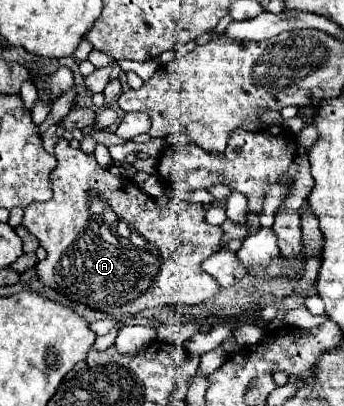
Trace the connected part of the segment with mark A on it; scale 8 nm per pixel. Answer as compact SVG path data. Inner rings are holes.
M64 137L58 139L54 155L58 157L58 165L52 171L54 197L24 209L24 227L36 235L40 245L48 251L46 261L36 265L40 279L48 287L64 289L70 299L112 317L122 317L122 313L136 315L158 305L200 305L220 293L216 279L208 277L200 265L206 257L220 251L224 233L222 227L206 223L206 211L200 203L170 201L158 205L156 199L146 195L128 177L116 177L108 169L102 169L92 153L88 155L82 149L72 149Z

